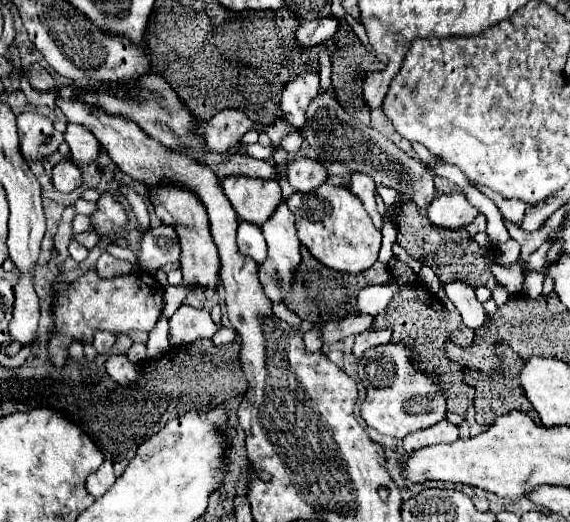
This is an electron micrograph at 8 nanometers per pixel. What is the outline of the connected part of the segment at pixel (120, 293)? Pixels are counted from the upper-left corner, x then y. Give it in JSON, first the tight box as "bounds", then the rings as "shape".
{"bounds":[48,269,164,369],"shape":[[[94,269],[86,271],[74,283],[56,281],[52,301],[54,331],[48,339],[48,359],[56,369],[62,369],[68,361],[68,347],[74,341],[82,345],[94,341],[94,333],[104,329],[116,335],[128,331],[150,331],[160,319],[164,309],[164,287],[148,273],[122,273],[112,279],[102,279]]]}

